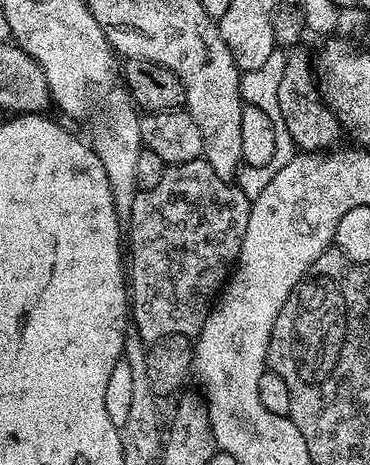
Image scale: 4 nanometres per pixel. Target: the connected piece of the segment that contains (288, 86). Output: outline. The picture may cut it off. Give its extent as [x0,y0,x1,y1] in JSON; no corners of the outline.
[279,48,343,152]

